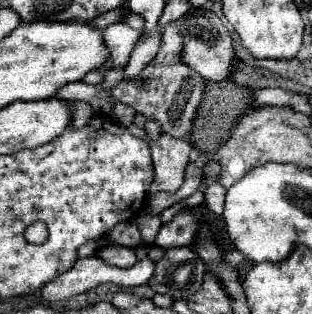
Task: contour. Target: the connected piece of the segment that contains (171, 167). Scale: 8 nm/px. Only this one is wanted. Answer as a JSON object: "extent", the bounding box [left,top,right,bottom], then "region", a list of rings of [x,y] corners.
{"extent":[148,132,192,192],"region":[[[162,132],[158,140],[150,142],[150,150],[154,164],[154,180],[148,192],[176,192],[184,182],[184,168],[192,150],[190,142],[184,138],[172,138],[166,132]]]}

